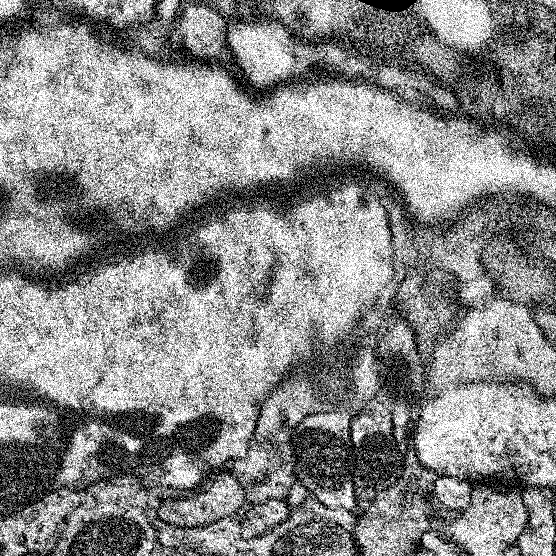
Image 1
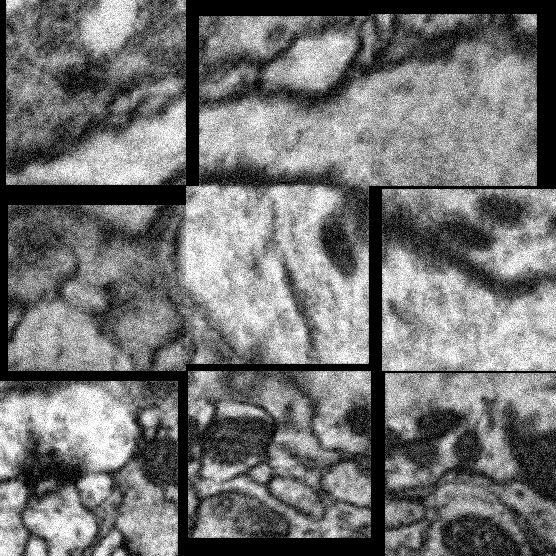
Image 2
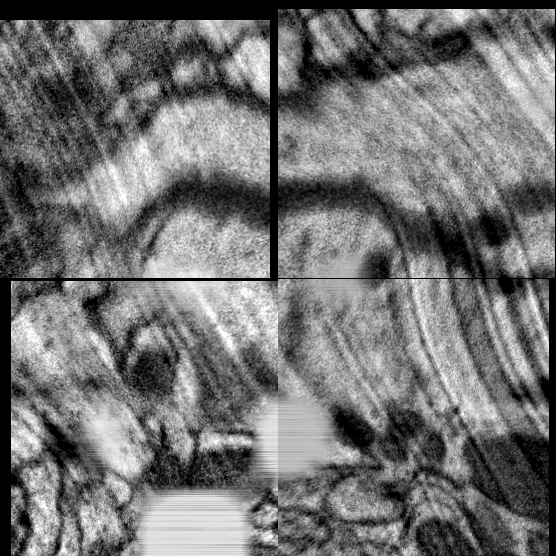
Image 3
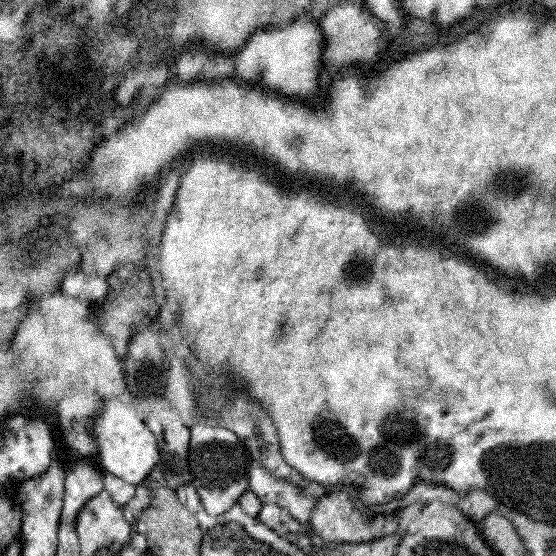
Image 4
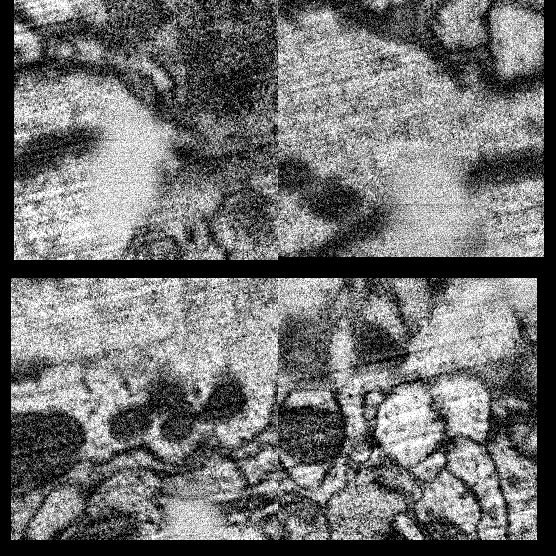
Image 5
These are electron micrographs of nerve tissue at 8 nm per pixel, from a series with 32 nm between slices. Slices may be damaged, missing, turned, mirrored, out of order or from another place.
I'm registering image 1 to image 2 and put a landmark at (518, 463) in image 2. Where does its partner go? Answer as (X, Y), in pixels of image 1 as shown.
(61, 469)

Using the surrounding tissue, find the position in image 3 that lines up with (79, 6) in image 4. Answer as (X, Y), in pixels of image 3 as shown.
(77, 28)

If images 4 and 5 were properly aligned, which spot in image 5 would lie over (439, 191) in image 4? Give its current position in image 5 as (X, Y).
(380, 174)

